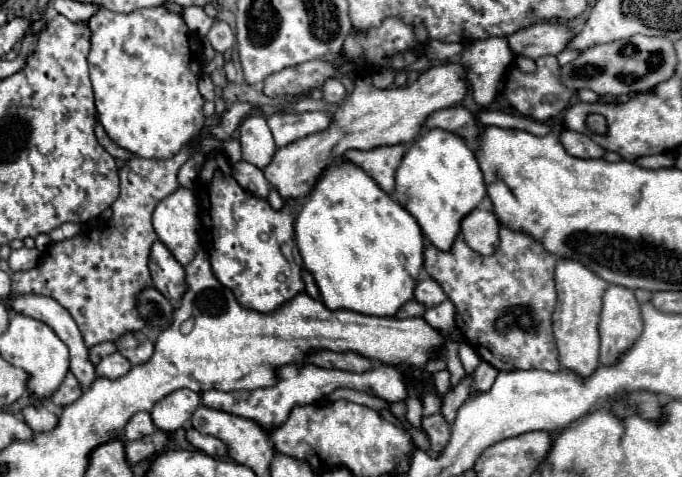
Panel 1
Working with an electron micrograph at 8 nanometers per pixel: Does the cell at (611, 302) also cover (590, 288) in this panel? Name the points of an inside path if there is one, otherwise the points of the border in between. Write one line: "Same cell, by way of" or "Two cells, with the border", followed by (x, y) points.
Two cells, with the border (602, 363), (599, 362), (600, 336), (598, 325), (599, 314), (602, 310), (602, 297), (603, 294), (606, 292), (606, 289), (608, 289), (609, 284)

